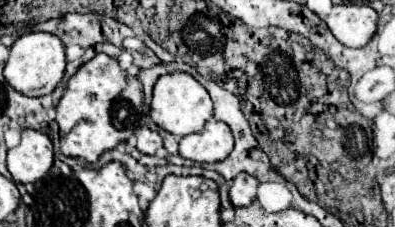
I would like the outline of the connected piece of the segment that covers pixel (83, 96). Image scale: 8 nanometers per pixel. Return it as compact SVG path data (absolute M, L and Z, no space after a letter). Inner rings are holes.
M97 53L69 79L67 89L57 105L61 151L67 157L79 157L93 163L101 157L101 153L115 149L121 141L127 141L137 131L141 115L143 89L137 77L123 71L117 59Z

